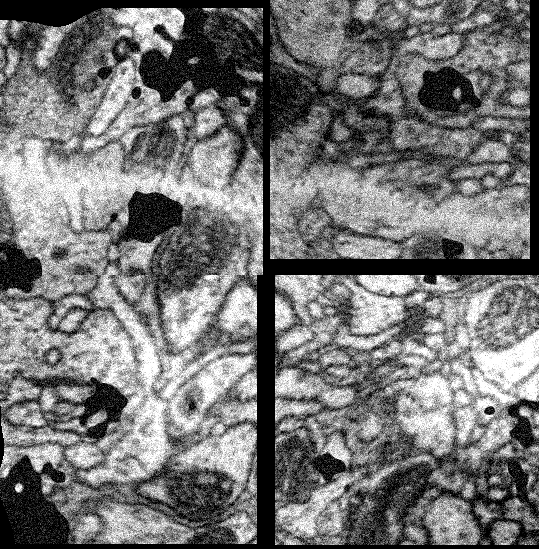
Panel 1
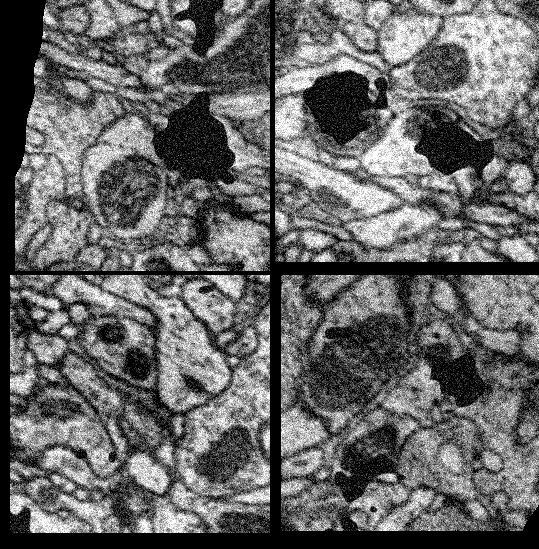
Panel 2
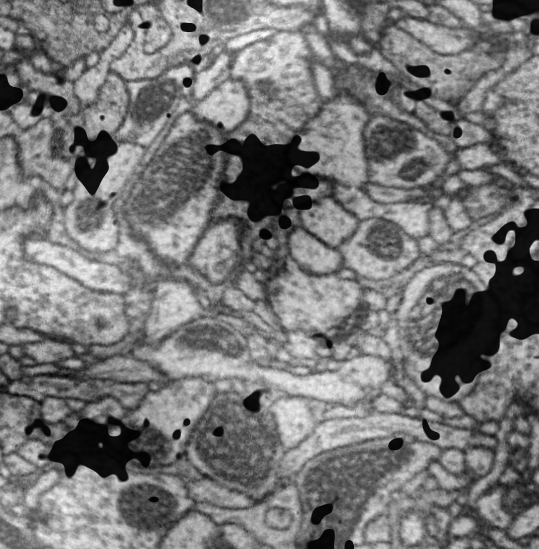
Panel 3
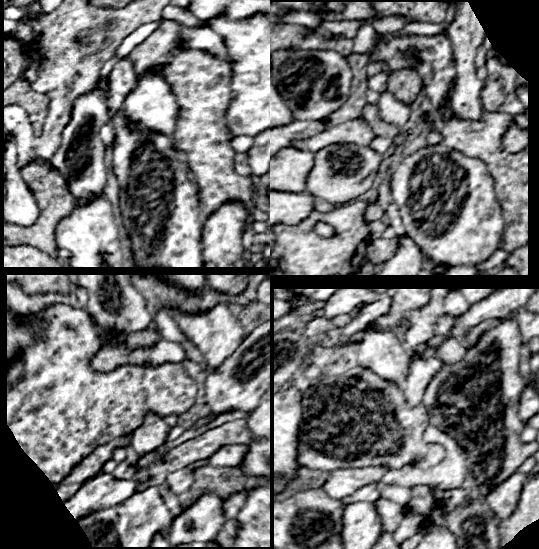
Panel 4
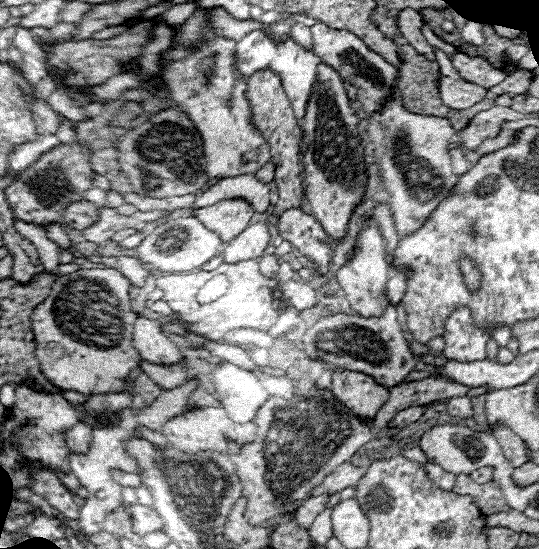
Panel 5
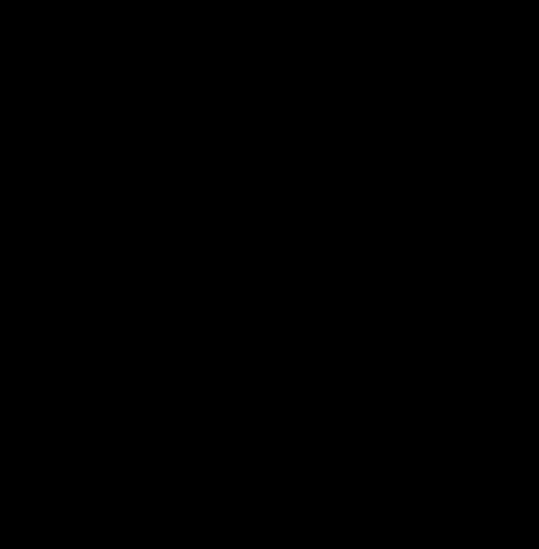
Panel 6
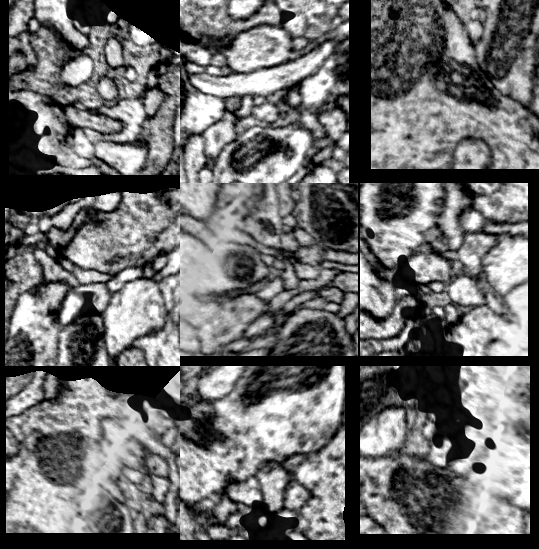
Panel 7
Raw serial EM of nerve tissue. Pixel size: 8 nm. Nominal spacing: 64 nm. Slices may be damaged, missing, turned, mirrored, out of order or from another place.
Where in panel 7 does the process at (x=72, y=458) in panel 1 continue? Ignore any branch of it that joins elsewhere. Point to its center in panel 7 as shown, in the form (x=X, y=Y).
(x=268, y=113)

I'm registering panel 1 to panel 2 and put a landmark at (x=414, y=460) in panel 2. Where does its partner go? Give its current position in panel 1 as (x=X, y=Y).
(x=111, y=166)

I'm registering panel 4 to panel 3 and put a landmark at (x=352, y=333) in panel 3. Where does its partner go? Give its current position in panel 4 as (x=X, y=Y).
(x=367, y=249)

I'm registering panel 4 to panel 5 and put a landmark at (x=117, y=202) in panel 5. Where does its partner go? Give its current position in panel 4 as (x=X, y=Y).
(x=369, y=98)

